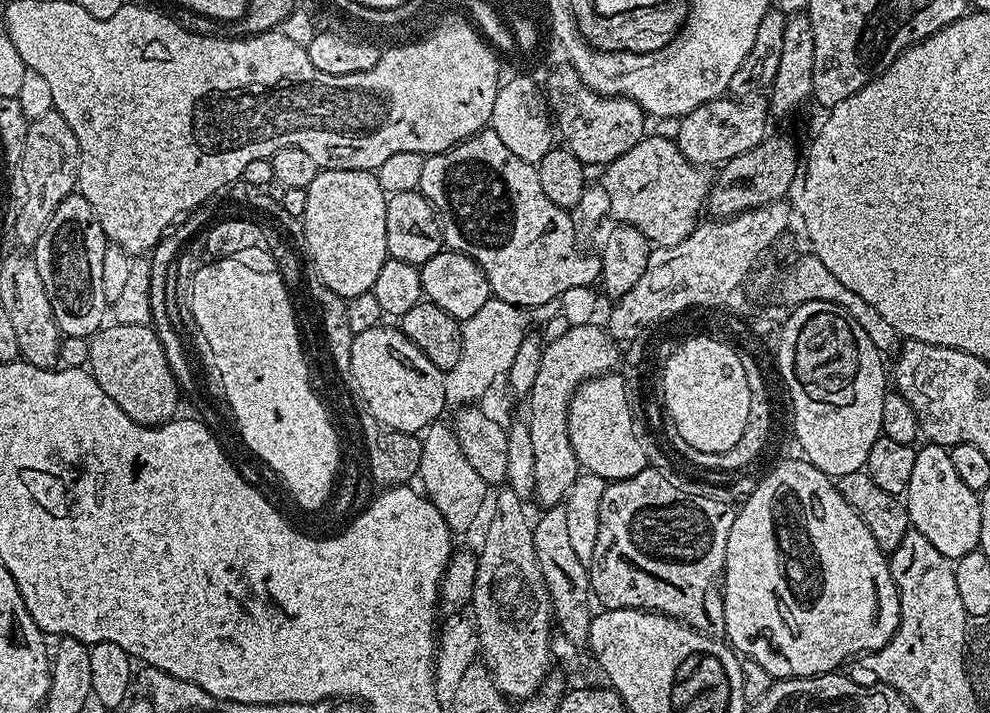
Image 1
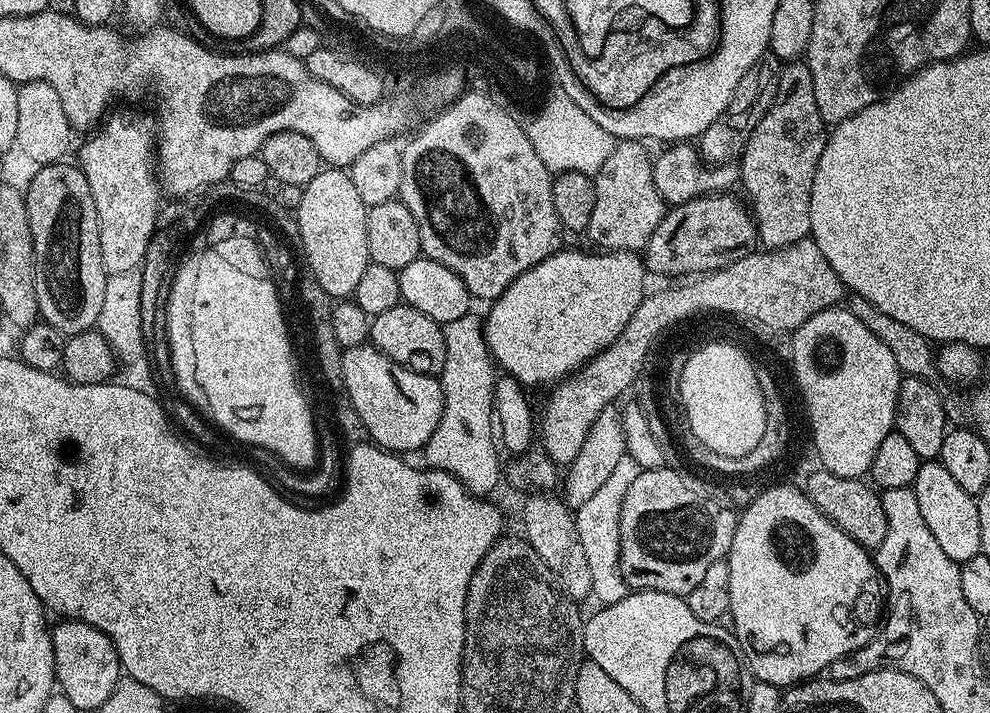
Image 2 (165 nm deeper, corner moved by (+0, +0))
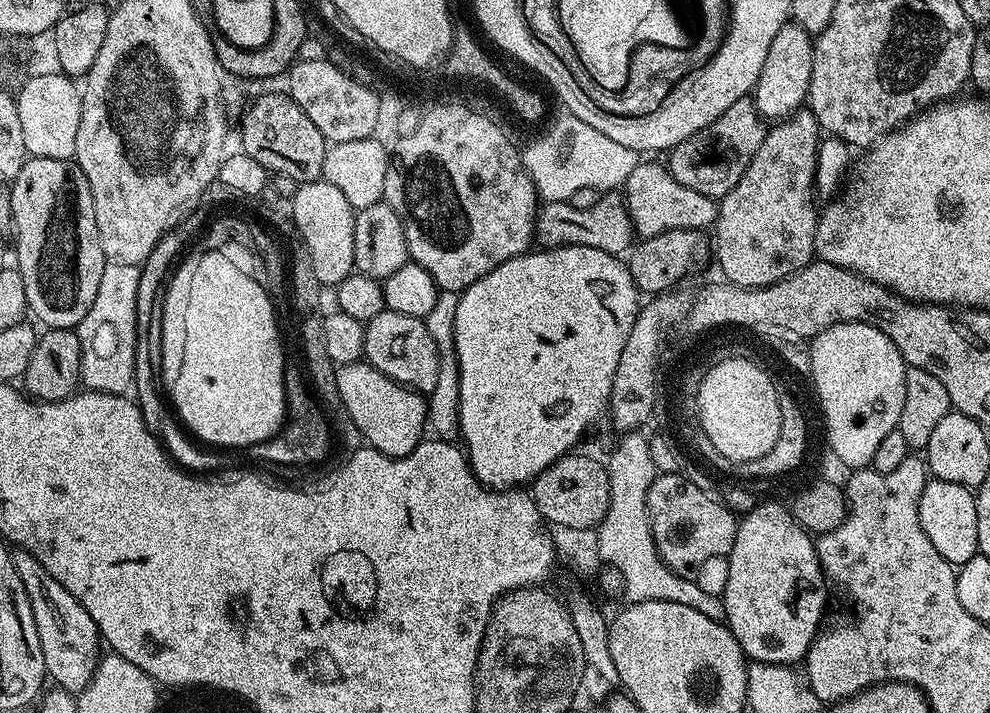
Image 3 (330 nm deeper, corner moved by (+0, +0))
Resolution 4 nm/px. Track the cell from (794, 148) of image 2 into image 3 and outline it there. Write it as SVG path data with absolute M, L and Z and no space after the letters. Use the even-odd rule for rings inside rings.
M797 110L791 116L773 123L771 127L765 131L762 138L762 146L758 146L758 154L754 154L754 158L750 158L750 166L746 166L746 174L742 174L742 178L738 178L738 186L734 186L734 190L730 190L730 194L719 197L718 211L716 213L716 223L714 225L714 233L716 232L716 240L714 236L714 260L720 263L720 272L725 281L730 284L737 284L740 288L765 288L779 280L785 280L787 276L793 276L795 272L800 272L807 264L812 263L816 250L816 217L818 215L817 197L814 195L816 186L816 159L818 158L818 150L822 133L820 124L814 118L814 114L807 110Z

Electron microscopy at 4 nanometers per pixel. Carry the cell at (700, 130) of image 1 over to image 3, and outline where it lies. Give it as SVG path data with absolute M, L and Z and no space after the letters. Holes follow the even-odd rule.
M640 162L623 184L622 195L632 215L635 235L640 238L666 234L670 230L708 230L716 223L717 201L706 194L698 194L698 190L690 190L690 186L682 186L663 163Z

